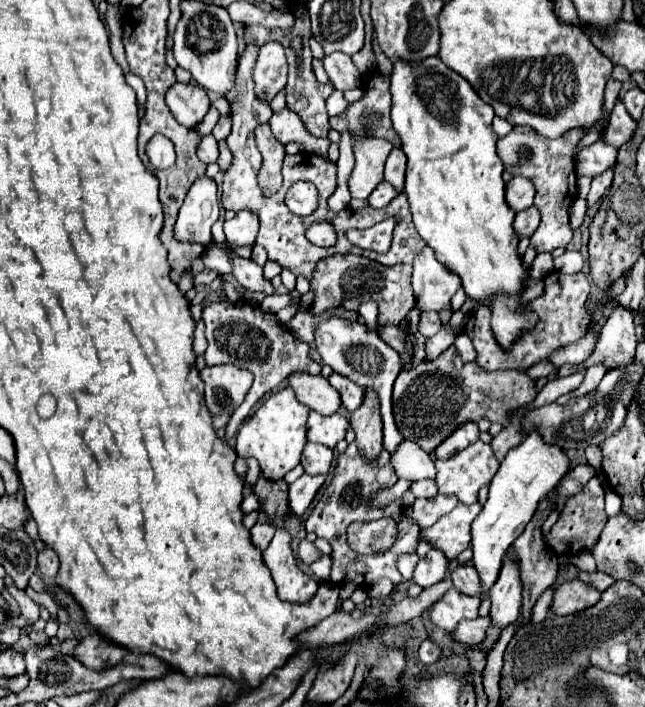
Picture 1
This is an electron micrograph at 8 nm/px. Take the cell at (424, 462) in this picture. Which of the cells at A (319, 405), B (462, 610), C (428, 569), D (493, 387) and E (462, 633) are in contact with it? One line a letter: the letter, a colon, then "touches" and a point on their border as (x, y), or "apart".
A: apart
B: apart
C: apart
D: touches (418, 444)
E: apart

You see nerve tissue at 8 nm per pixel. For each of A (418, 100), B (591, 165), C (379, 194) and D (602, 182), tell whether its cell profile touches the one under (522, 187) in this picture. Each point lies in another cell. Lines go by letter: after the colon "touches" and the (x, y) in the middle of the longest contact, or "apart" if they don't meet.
A: touches (506, 201)
B: apart
C: apart
D: apart

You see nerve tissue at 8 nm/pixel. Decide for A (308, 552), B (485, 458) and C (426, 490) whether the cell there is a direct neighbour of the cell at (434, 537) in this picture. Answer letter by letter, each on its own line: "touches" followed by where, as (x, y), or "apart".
A: apart
B: touches (466, 504)
C: apart

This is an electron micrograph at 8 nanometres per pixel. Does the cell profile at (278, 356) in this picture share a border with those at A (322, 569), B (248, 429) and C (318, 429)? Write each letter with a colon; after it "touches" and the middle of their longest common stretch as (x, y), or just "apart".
A: apart
B: touches (252, 411)
C: apart

